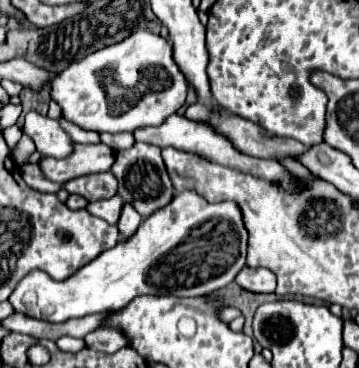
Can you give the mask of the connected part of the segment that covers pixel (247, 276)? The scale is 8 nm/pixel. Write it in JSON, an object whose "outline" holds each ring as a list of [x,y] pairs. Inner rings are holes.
{"outline":[[[248,265],[238,273],[236,283],[254,293],[272,293],[276,291],[276,277],[270,269],[248,269]]]}

